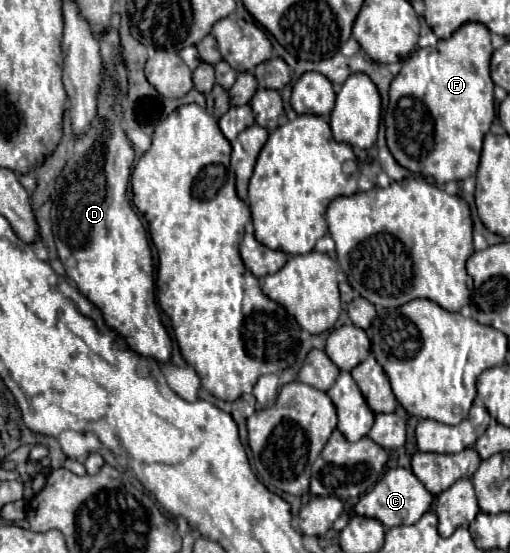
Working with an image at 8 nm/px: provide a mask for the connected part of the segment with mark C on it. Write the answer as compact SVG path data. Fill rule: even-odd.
M394 467L384 473L384 477L376 483L376 487L366 493L354 511L364 517L374 517L384 523L384 527L396 527L396 525L412 525L416 523L432 505L434 495L420 483L420 479L412 473L412 469Z

